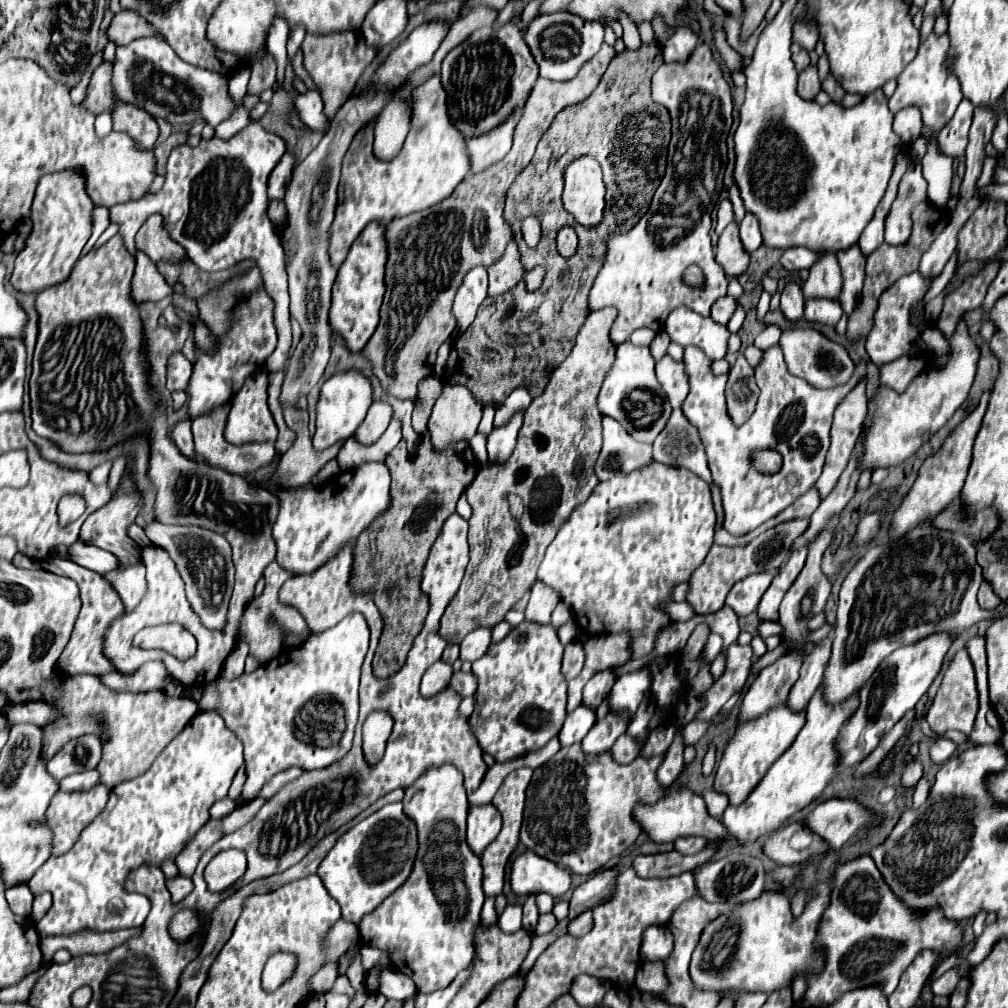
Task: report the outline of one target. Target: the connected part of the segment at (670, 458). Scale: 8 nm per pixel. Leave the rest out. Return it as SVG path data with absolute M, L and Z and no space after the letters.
M673 409L669 423L653 443L653 457L663 465L683 467L697 477L709 481L705 449L699 435L691 435L691 431L693 427L691 423L687 423L687 417L681 413L681 409L677 413Z

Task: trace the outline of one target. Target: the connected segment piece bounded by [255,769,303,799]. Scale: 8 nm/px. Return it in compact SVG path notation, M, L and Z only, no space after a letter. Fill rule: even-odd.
M287 769L287 771L283 771L283 773L277 773L275 777L271 777L263 787L261 787L261 791L255 795L255 797L265 797L265 799L269 799L271 795L275 795L285 783L289 783L289 781L293 781L297 775L301 775L303 771L301 769Z

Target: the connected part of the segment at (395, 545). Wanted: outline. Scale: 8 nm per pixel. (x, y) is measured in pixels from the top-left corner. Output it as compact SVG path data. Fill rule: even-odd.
M429 377L421 381L419 401L413 409L413 429L417 435L421 435L419 451L415 457L409 457L405 441L401 439L399 445L387 455L385 465L389 467L393 479L391 507L375 517L375 521L359 535L355 543L351 583L357 591L373 591L379 613L383 617L383 633L373 657L373 673L379 679L391 677L403 667L409 649L425 623L429 601L427 595L419 589L421 569L443 523L451 513L455 513L455 505L461 493L477 473L477 459L471 447L467 449L465 441L447 445L445 449L435 449L429 439L427 421L439 395L441 383L437 379Z

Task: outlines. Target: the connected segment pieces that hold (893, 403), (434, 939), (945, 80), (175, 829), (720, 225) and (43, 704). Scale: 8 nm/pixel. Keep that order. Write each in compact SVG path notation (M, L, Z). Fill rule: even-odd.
M959 321L955 335L949 339L953 353L949 363L941 369L925 369L921 371L903 395L897 395L889 387L879 387L875 399L869 403L867 415L867 435L865 435L865 451L863 451L863 469L879 469L893 467L909 459L933 433L937 433L953 413L963 405L969 395L969 389L975 379L979 349L969 337L967 323Z
M441 765L427 769L411 787L405 789L403 797L405 813L413 817L419 831L419 853L415 861L415 869L411 877L401 885L391 897L387 897L373 913L363 917L359 923L361 943L387 951L391 957L391 967L401 971L411 979L419 993L433 993L437 989L445 989L463 969L467 969L473 961L471 949L471 933L475 925L481 921L481 907L485 901L485 893L481 889L481 861L477 855L469 851L465 841L465 821L469 813L469 801L463 787L463 775L455 765Z
M931 33L917 51L917 57L911 61L911 65L907 65L907 69L903 69L903 73L897 79L897 89L893 93L893 97L889 99L889 109L891 113L901 111L907 105L917 105L921 109L923 115L923 123L927 127L931 127L933 133L937 133L955 113L957 105L961 103L963 95L959 89L959 81L955 77L955 73L951 71L949 63L949 35L935 35Z
M213 711L197 713L187 723L187 727L163 749L163 753L155 759L155 763L145 775L133 781L125 781L123 785L111 789L105 811L91 825L85 827L85 831L81 833L79 841L73 845L71 851L59 857L49 857L49 861L43 863L43 867L29 879L33 895L43 891L49 891L53 895L53 905L49 907L45 917L39 923L35 923L37 933L41 937L47 937L77 933L83 927L89 927L99 933L141 927L151 909L151 901L145 895L123 891L127 873L143 863L161 865L169 857L175 859L179 849L183 849L183 845L209 819L209 807L215 801L227 797L227 789L241 765L243 743L237 739L235 733L231 733L225 727L223 717Z
M721 201L721 205L719 205L719 211L717 211L717 227L715 227L715 231L717 231L717 235L721 235L721 231L729 225L733 221L733 205L731 205L731 201Z
M27 701L27 703L17 703L17 705L7 705L3 713L11 719L13 725L15 723L35 723L39 727L59 717L55 715L55 709L49 707L47 701Z

